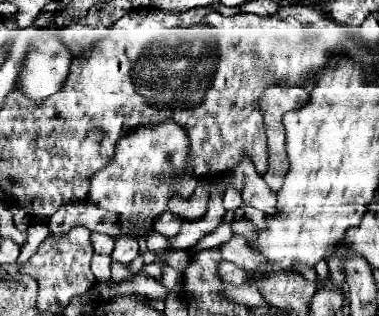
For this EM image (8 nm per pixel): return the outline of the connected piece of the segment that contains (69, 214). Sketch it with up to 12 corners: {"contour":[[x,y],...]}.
{"contour":[[69,201],[45,225],[51,235],[73,227],[123,235],[117,215],[83,201]]}

